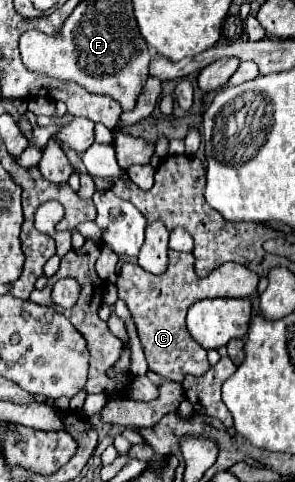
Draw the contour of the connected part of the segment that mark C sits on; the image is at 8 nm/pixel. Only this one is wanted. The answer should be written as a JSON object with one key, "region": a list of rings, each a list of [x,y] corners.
{"region":[[[168,251],[168,269],[162,275],[152,275],[140,269],[136,263],[124,263],[116,279],[118,297],[126,301],[132,319],[138,329],[138,337],[148,361],[148,369],[176,383],[184,383],[186,375],[202,377],[210,363],[206,359],[206,349],[200,347],[186,329],[186,311],[192,303],[210,297],[252,297],[258,289],[260,277],[244,265],[224,263],[212,277],[200,279],[194,273],[194,255]]]}

